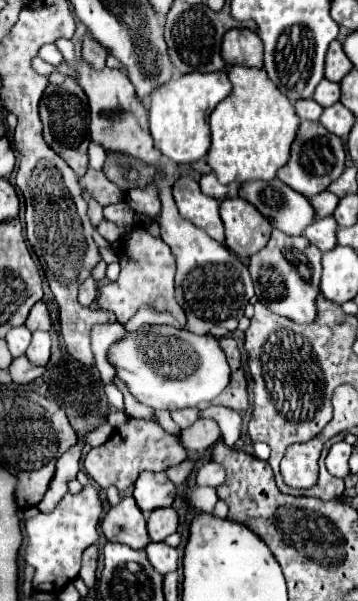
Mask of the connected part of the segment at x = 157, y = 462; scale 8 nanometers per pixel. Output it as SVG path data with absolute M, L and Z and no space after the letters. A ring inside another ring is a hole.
M130 419L124 427L116 429L114 435L100 447L92 447L84 459L86 473L104 489L114 485L118 491L126 491L134 485L142 471L166 471L180 465L186 459L186 449L180 439L166 433L158 423L144 419Z

